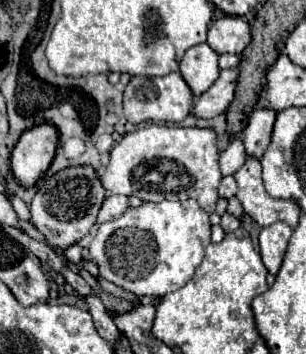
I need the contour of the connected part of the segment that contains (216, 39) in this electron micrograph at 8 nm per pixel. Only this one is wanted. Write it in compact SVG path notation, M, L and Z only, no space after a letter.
M221 16L209 28L207 44L217 54L241 54L245 46L251 42L249 24L239 16Z

